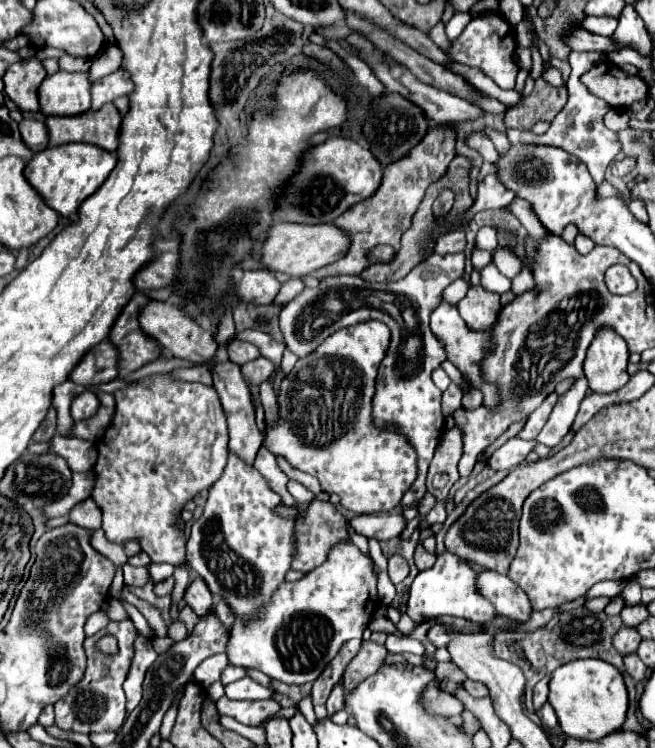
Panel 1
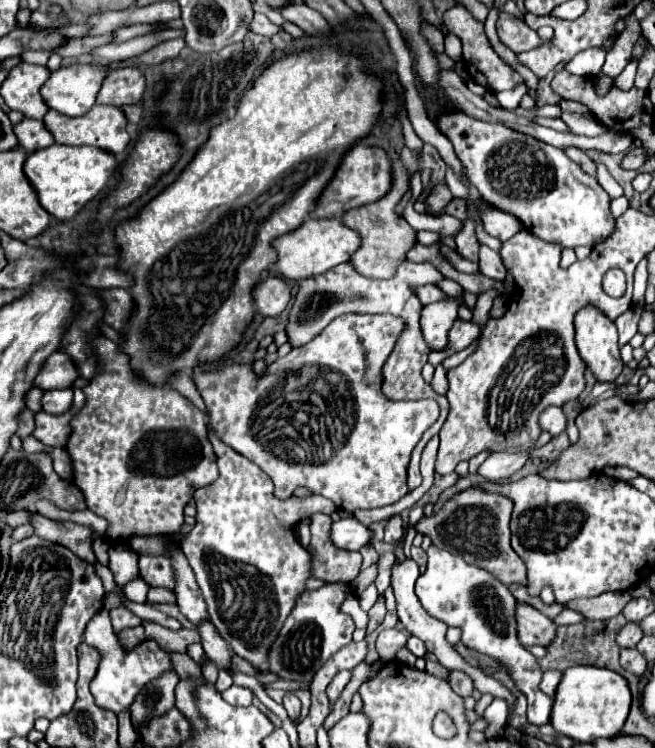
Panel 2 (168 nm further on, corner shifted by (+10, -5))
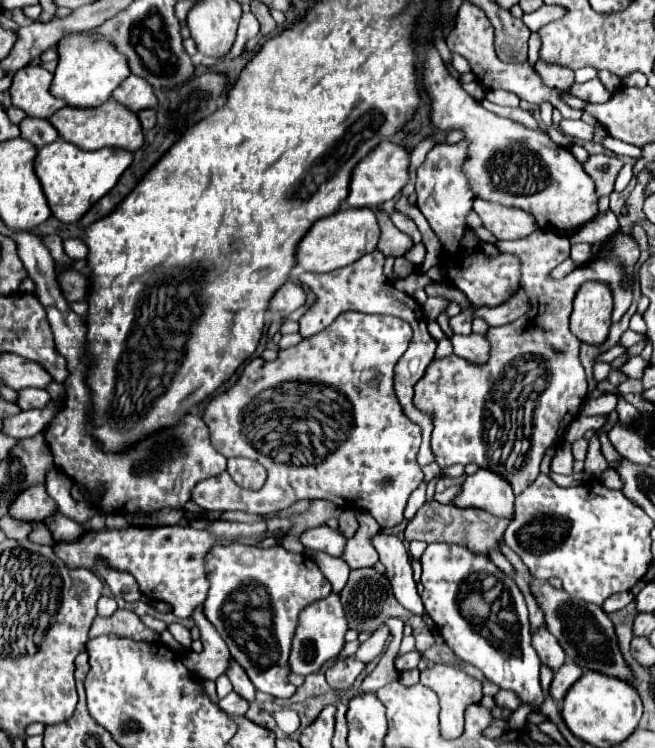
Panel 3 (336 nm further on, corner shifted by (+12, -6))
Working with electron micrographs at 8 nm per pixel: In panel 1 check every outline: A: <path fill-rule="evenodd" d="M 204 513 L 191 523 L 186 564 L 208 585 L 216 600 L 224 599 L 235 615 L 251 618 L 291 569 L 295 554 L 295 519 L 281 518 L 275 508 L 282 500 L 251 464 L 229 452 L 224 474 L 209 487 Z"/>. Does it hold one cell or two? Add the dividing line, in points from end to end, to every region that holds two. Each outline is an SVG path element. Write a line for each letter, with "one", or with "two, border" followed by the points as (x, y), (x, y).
A: one

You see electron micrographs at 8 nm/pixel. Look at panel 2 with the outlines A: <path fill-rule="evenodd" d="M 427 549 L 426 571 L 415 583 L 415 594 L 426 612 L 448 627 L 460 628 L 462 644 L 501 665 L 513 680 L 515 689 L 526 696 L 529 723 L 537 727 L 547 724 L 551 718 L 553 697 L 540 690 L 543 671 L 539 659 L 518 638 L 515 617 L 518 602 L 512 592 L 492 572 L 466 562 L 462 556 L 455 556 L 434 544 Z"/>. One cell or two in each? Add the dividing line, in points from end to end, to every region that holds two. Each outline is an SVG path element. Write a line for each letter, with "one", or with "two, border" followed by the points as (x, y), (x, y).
A: one

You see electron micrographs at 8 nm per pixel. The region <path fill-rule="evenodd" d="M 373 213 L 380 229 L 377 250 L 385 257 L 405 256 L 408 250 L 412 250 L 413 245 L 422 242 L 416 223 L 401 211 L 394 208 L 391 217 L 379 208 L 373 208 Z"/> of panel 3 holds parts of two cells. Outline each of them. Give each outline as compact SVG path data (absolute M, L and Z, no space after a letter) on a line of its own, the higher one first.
M373 208L374 216L376 216L377 225L380 229L380 237L377 244L377 250L382 252L385 257L405 256L408 250L412 250L414 241L410 235L400 231L391 221L386 211L379 208Z
M394 208L391 215L391 221L394 225L396 225L396 227L398 227L398 229L400 229L400 231L404 231L404 233L410 235L414 244L422 242L420 230L418 230L418 227L416 223L414 223L413 219L408 217L406 214L401 211L397 211L397 209Z

